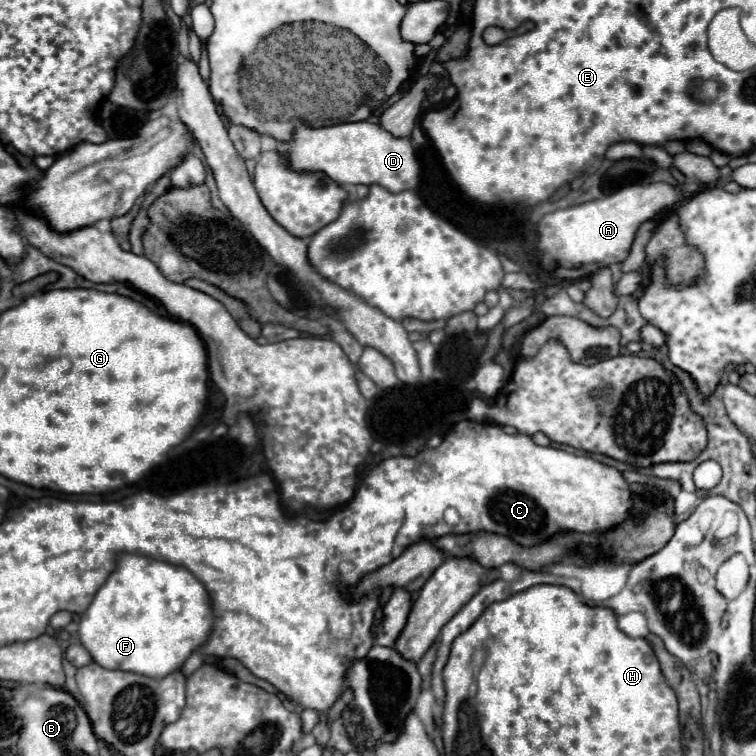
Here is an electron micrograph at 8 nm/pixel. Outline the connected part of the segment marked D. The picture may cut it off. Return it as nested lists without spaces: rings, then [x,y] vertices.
[[[340,123],[332,127],[300,127],[294,131],[294,139],[280,143],[278,151],[288,157],[288,163],[296,171],[322,171],[340,185],[382,185],[392,193],[416,189],[420,179],[420,163],[410,137],[394,137],[378,123]]]

